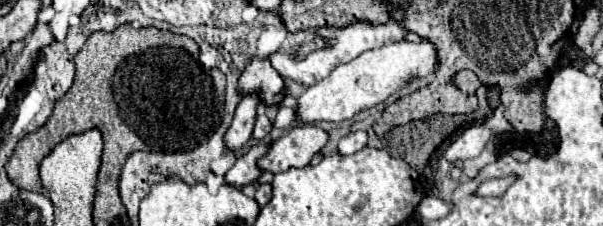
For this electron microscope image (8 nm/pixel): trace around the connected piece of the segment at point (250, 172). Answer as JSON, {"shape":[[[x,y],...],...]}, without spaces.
{"shape":[[[269,145],[251,147],[251,149],[249,149],[243,157],[239,157],[237,163],[225,173],[225,183],[241,189],[241,187],[257,181],[257,177],[261,175],[261,171],[257,169],[255,161],[257,161],[259,157],[263,157],[263,155],[267,153],[267,149],[269,149]]]}

